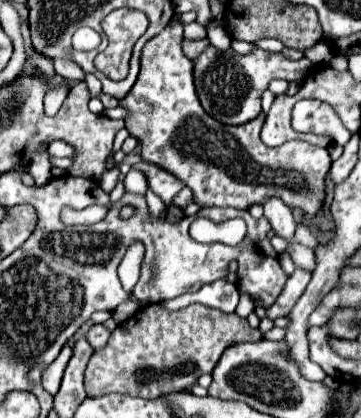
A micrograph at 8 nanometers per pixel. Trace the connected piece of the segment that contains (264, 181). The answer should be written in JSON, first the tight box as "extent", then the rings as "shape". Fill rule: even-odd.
{"extent":[119,18,331,230],"shape":[[[173,18],[161,34],[157,34],[143,46],[141,70],[137,82],[133,84],[133,90],[119,100],[119,104],[129,112],[125,116],[125,128],[129,130],[131,136],[139,140],[143,160],[167,170],[185,186],[189,186],[193,192],[193,202],[199,204],[201,208],[233,206],[239,210],[249,210],[253,204],[263,204],[265,198],[277,196],[289,208],[297,208],[303,212],[303,226],[317,230],[321,222],[321,210],[325,204],[325,180],[331,166],[329,152],[325,148],[311,146],[303,140],[291,140],[279,148],[265,146],[259,138],[265,122],[265,112],[261,112],[255,120],[239,126],[227,126],[211,118],[203,110],[195,94],[193,62],[185,58],[185,54],[181,52],[181,40],[183,40],[183,24],[177,18]]]}

